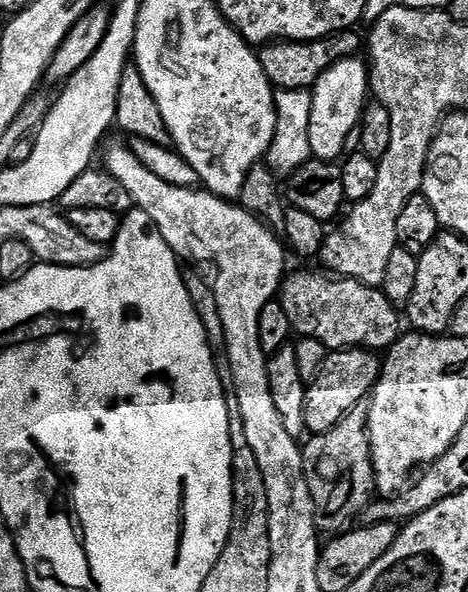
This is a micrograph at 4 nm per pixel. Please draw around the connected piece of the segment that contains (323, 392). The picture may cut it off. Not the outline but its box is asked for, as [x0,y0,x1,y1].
[306,349,382,435]

